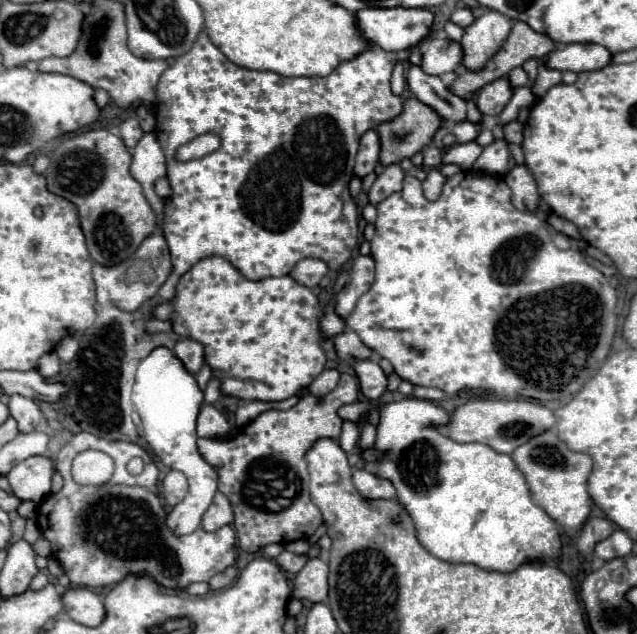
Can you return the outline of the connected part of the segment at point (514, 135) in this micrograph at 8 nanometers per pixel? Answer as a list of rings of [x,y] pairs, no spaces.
[[[519,121],[505,123],[503,129],[505,129],[505,139],[509,143],[515,143],[515,145],[521,145],[523,143],[523,125]]]

